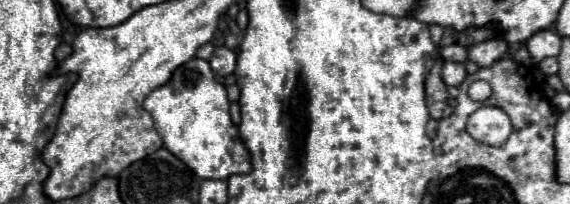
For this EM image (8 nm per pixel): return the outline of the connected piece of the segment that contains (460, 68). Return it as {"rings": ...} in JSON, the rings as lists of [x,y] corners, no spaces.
{"rings":[[[445,60],[443,68],[441,68],[441,78],[447,86],[459,86],[465,80],[467,72],[465,72],[465,64],[461,62],[453,62],[453,60]]]}

